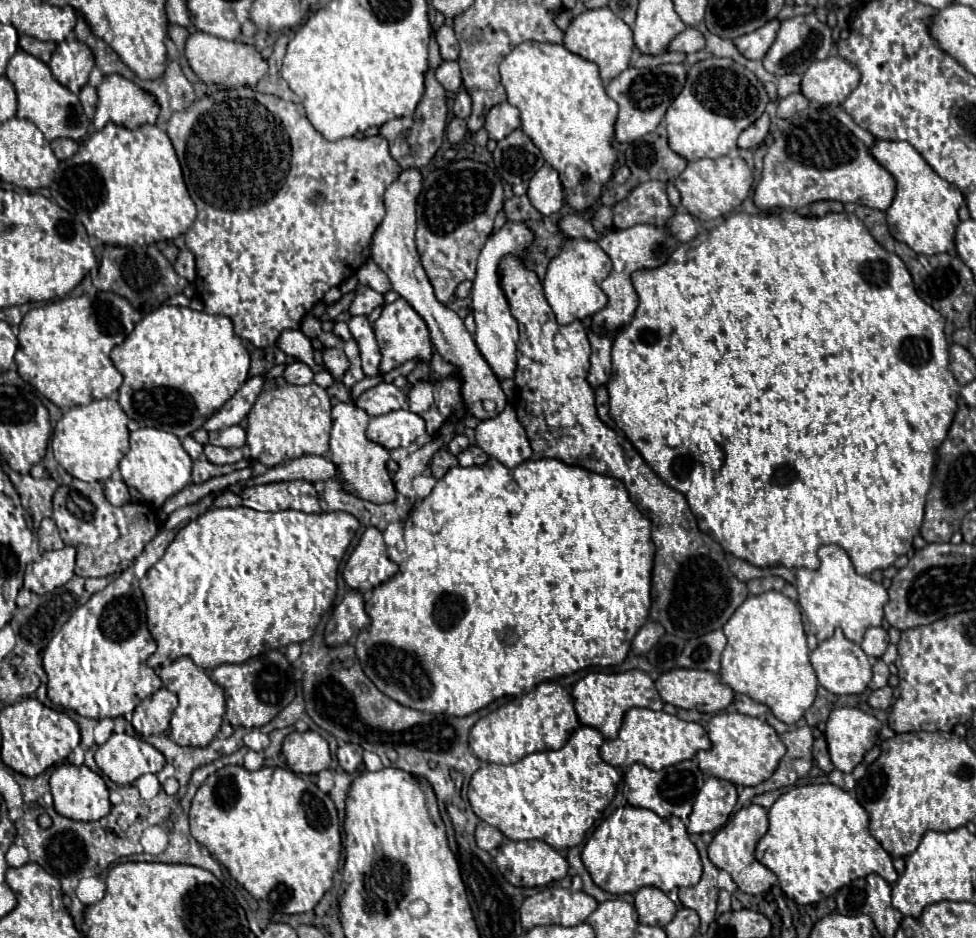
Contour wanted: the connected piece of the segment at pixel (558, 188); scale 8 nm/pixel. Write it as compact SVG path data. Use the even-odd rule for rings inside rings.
M543 165L531 179L529 191L527 191L531 205L541 215L553 215L557 213L565 203L565 193L561 185L559 173L551 165Z

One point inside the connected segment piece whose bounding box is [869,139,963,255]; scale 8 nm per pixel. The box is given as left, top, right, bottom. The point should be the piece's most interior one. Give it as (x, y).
(923, 214)

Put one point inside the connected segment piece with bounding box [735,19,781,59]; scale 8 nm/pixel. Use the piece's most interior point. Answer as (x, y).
(753, 45)

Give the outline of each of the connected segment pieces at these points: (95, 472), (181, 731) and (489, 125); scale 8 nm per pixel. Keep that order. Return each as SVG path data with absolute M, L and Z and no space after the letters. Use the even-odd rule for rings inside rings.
M115 399L91 401L89 405L71 407L53 429L53 455L57 463L75 479L81 481L105 481L119 469L119 461L129 451L127 415Z
M179 657L171 665L159 671L163 687L173 691L179 697L179 707L171 719L171 735L179 745L205 747L219 731L223 713L225 713L225 693L223 689L209 679L209 675L199 669L189 657Z
M509 103L493 105L491 111L485 117L485 129L487 129L489 137L495 139L495 141L501 141L503 137L507 137L519 125L521 125L521 121L519 121L519 109L515 109Z

